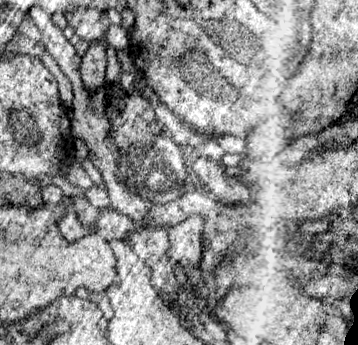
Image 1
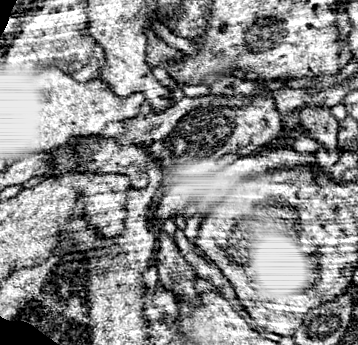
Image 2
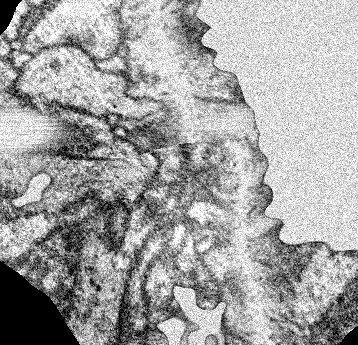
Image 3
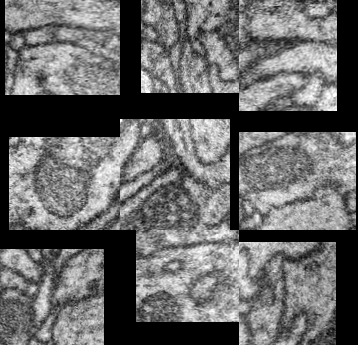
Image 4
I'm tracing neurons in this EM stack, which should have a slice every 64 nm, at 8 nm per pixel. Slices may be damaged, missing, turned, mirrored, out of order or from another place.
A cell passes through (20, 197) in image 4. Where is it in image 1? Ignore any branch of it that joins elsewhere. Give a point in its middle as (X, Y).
(207, 55)

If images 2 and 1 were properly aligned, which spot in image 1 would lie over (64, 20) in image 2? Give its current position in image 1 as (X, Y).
(55, 331)

